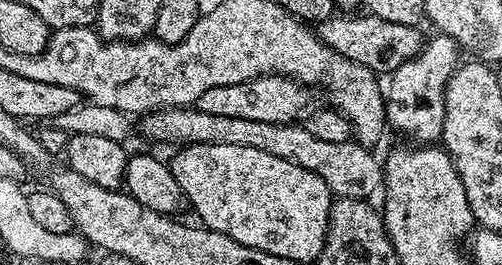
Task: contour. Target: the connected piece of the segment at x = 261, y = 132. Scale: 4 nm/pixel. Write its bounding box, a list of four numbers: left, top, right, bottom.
[142,107,383,198]

